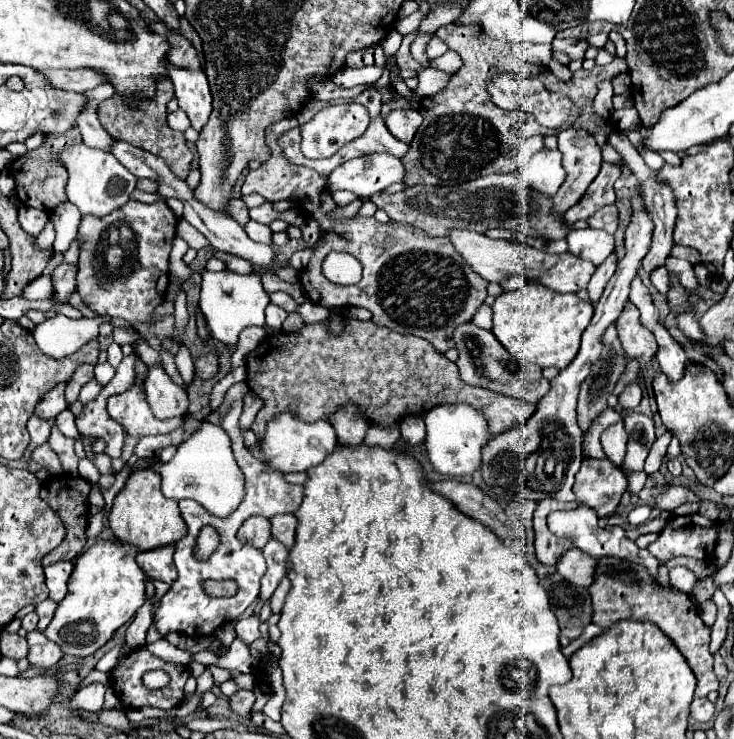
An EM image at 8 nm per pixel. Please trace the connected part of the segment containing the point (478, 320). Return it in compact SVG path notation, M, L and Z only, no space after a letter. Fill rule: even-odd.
M482 303L480 305L480 309L476 311L476 315L474 315L474 319L472 319L478 327L484 327L484 329L490 329L492 327L492 309L490 309L490 305L486 305L486 303Z

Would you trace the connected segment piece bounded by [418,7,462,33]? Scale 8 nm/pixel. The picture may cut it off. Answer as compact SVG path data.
M438 7L420 23L418 33L434 33L442 25L454 23L454 19L458 19L460 13L462 13L462 9L458 9L458 7Z

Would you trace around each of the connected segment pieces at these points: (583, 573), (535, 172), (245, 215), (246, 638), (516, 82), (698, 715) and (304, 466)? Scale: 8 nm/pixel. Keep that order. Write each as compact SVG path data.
M568 549L566 553L562 553L556 561L556 569L558 573L574 583L574 585L580 585L580 587L588 587L590 585L590 579L594 575L594 567L596 567L596 561L586 555L584 551L578 551L578 549Z
M542 147L538 153L528 157L528 175L520 175L520 181L532 191L552 197L566 179L566 171L560 161L562 155L558 149Z
M232 198L232 201L227 206L227 211L242 227L245 227L250 220L248 208L240 198Z
M250 615L250 617L244 617L236 623L236 635L246 643L250 645L252 641L256 641L260 637L260 631L258 631L258 625L260 625L260 619L258 615Z
M500 75L500 77L496 77L494 83L490 85L490 95L492 95L492 101L500 109L506 109L506 111L520 109L520 111L532 113L538 119L538 123L552 127L552 129L556 129L564 121L570 121L572 117L576 117L576 107L570 103L568 97L562 97L558 93L548 91L538 79L530 79L526 75Z
M706 697L704 699L694 699L690 709L692 709L692 717L696 721L702 721L702 723L712 721L714 715L716 715L716 705L710 699L706 699Z
M282 413L268 425L260 449L264 451L264 461L268 461L274 469L282 473L292 473L292 471L308 471L320 465L328 455L334 453L336 445L338 445L336 431L328 421L304 423L296 419L294 413Z

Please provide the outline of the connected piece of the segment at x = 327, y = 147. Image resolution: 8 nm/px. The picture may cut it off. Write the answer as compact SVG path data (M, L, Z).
M346 103L346 105L332 105L332 107L324 107L322 111L314 116L314 118L303 125L302 135L302 153L308 159L326 159L330 155L334 155L334 151L338 151L338 147L342 147L344 143L356 139L358 135L362 135L368 127L368 111L366 107L358 105L358 103Z

